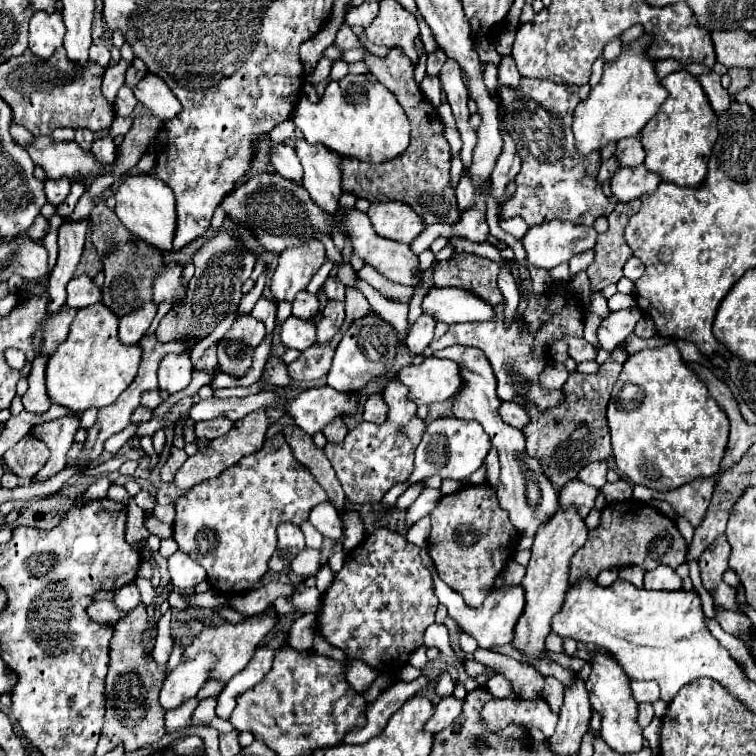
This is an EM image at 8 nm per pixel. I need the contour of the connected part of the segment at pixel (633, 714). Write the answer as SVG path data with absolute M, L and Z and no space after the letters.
M595 655L593 657L593 669L587 679L587 689L589 689L589 699L591 707L601 713L601 739L617 753L627 755L627 753L637 753L643 749L643 735L641 727L637 725L637 701L631 695L629 687L629 677L625 671L613 661L609 655Z

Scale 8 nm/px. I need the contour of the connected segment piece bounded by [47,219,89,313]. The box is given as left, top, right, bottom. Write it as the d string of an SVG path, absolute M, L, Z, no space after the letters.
M65 219L63 225L59 227L59 259L49 277L49 307L47 307L49 313L61 311L65 303L65 287L67 281L73 277L73 271L83 255L87 229L89 229L87 219L81 221Z

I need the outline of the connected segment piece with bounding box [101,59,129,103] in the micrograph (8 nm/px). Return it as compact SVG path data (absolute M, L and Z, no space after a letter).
M121 59L115 67L111 67L111 69L105 71L105 75L103 75L103 89L101 91L103 91L103 97L109 103L115 101L117 91L123 87L123 79L125 79L125 69L127 67L129 67L129 63Z

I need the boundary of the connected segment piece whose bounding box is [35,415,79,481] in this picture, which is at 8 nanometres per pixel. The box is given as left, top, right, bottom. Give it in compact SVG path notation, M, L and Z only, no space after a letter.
M65 415L61 419L49 421L49 423L41 423L35 427L35 435L49 443L51 449L51 457L47 461L47 465L35 475L37 481L47 481L53 475L57 475L67 463L65 463L65 455L75 439L75 433L79 429L79 417L77 415Z

